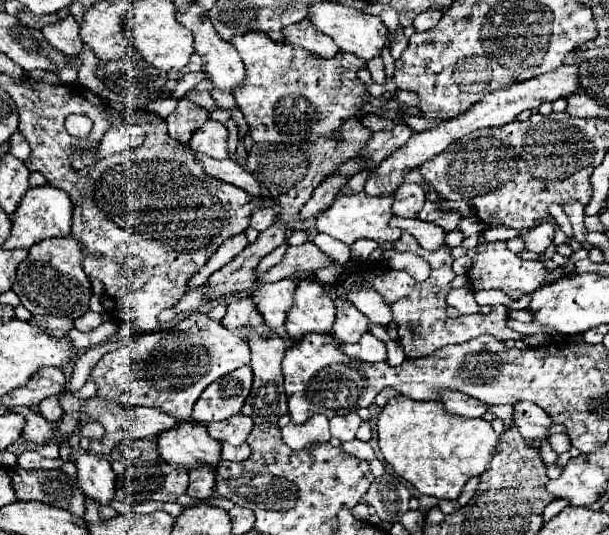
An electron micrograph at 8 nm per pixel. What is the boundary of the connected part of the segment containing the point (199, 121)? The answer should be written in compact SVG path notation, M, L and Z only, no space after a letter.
M180 100L176 110L166 118L168 122L168 134L170 138L186 144L192 134L208 120L208 114L204 108L198 108L190 100Z

